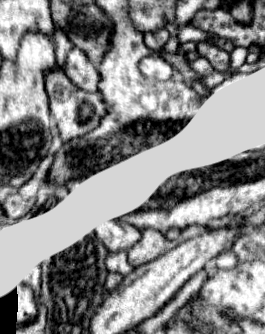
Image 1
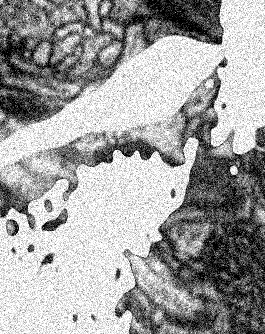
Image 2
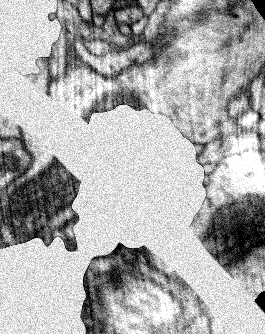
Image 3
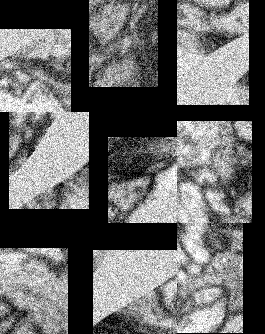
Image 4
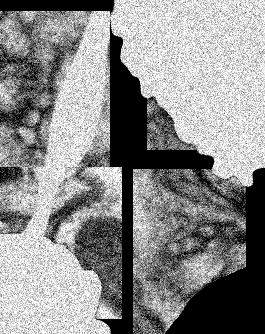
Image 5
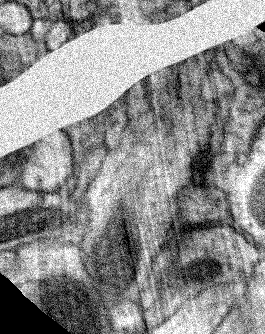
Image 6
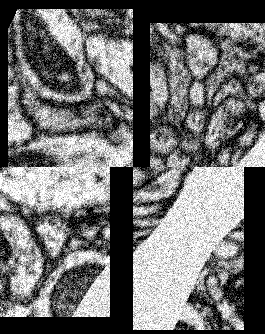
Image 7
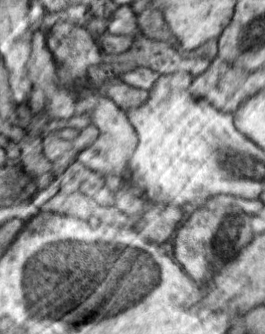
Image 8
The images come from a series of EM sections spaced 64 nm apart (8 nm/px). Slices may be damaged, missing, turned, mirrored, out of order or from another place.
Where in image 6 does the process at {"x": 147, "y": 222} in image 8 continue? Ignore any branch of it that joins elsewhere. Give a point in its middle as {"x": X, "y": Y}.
{"x": 197, "y": 208}

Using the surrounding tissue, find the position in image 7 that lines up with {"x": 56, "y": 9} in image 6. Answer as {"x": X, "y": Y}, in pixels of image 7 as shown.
{"x": 213, "y": 103}

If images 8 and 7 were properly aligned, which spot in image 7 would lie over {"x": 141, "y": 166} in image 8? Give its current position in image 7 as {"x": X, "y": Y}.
{"x": 88, "y": 198}

